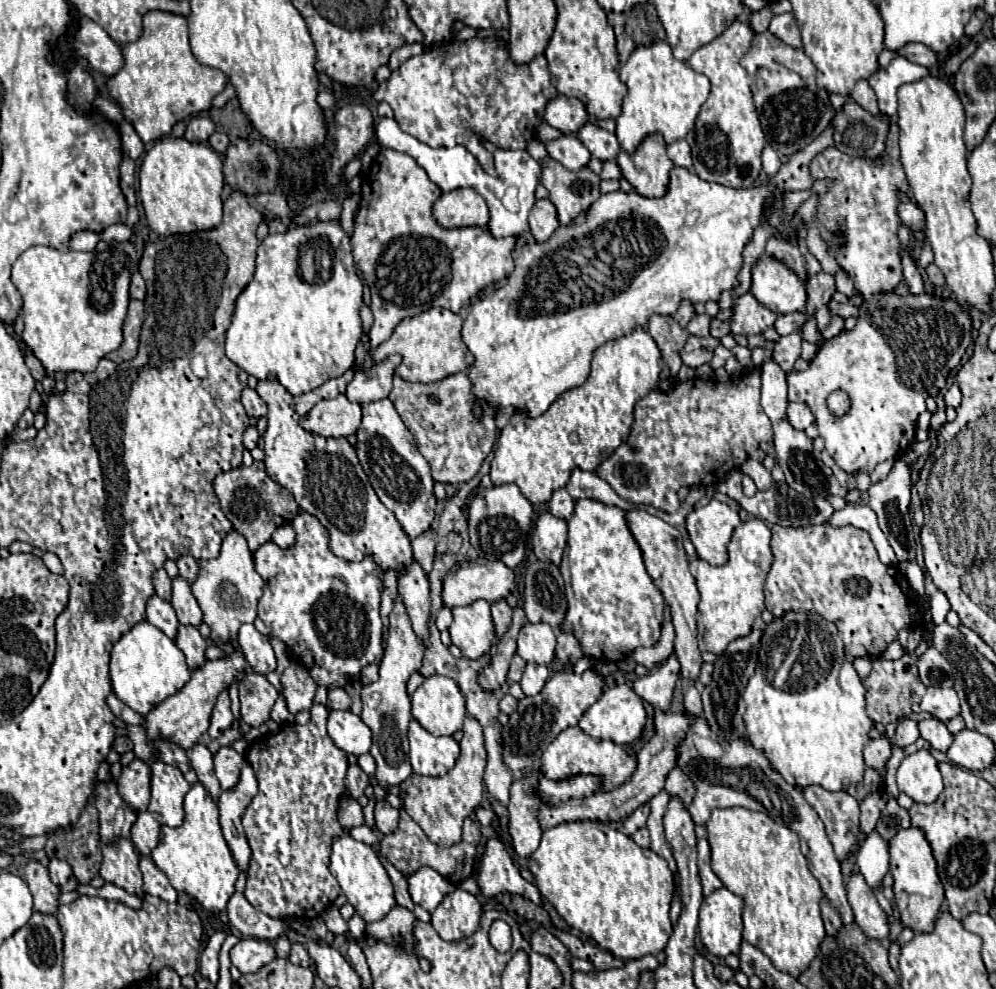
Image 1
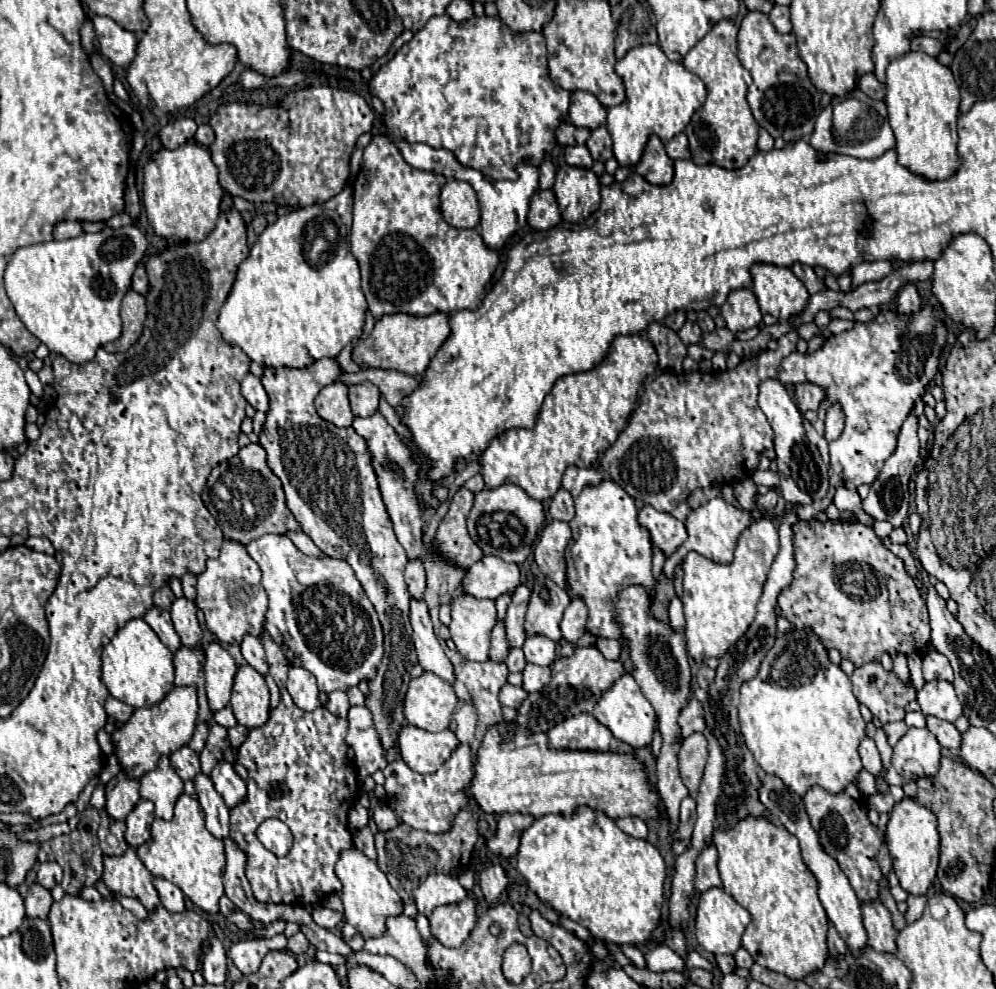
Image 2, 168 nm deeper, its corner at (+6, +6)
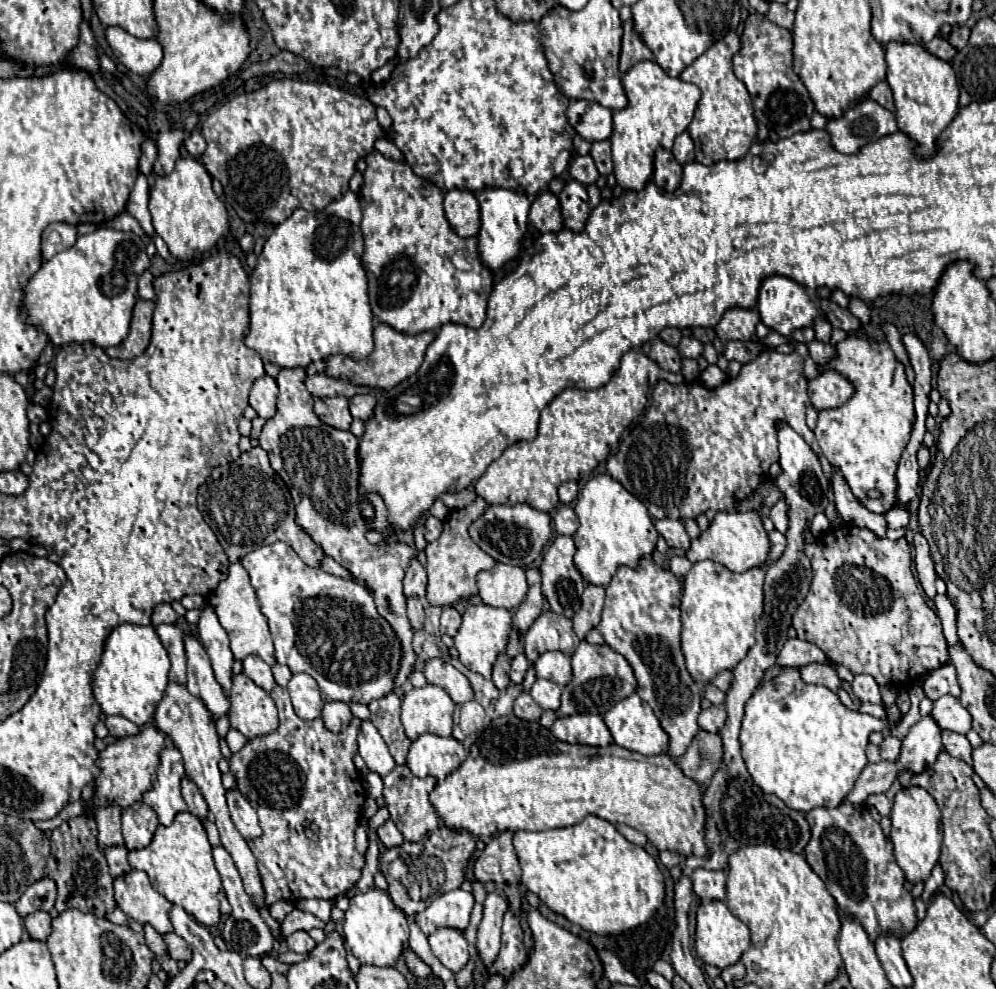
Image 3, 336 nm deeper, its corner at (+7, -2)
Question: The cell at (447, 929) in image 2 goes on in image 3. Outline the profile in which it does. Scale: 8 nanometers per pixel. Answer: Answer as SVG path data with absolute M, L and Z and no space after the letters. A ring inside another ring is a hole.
M436 928L428 936L434 956L452 972L458 972L468 962L468 942L462 930Z

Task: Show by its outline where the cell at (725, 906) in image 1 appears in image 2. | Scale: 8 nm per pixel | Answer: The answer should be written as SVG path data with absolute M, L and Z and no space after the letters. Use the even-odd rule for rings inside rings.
M709 888L699 896L697 918L695 918L695 934L699 944L711 954L735 954L741 948L741 936L749 926L749 912L739 906L723 888Z

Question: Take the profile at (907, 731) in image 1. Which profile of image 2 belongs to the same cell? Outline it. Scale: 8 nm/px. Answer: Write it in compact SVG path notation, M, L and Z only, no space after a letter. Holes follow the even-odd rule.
M901 720L901 722L891 722L885 726L885 734L887 734L887 742L889 746L895 746L897 740L907 732L907 724Z

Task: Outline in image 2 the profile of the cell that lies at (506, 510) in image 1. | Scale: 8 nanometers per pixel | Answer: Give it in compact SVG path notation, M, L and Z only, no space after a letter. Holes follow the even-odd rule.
M503 484L499 488L485 488L475 494L475 504L467 518L467 530L473 542L485 552L503 558L505 562L521 564L531 554L537 534L543 528L545 510L539 500L533 500L525 490L515 484Z

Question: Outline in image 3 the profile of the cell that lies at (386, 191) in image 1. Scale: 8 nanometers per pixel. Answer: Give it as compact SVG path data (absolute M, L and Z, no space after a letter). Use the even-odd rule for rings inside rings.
M372 150L366 156L364 184L360 188L362 202L362 236L364 236L364 254L362 266L368 274L368 296L372 314L404 334L418 334L426 330L438 330L446 322L456 322L472 328L480 328L486 318L486 304L492 292L492 270L482 264L478 256L478 240L476 238L460 238L452 232L446 216L442 214L442 194L440 188L432 182L414 174L408 162L392 160L384 154ZM464 250L470 254L472 264L470 270L458 270L452 264L452 256Z

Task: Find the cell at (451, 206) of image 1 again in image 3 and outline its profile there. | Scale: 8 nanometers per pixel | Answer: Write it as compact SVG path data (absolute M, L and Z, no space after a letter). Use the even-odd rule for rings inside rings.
M448 190L444 196L444 212L452 230L458 236L470 238L478 234L480 210L476 196L470 190Z

